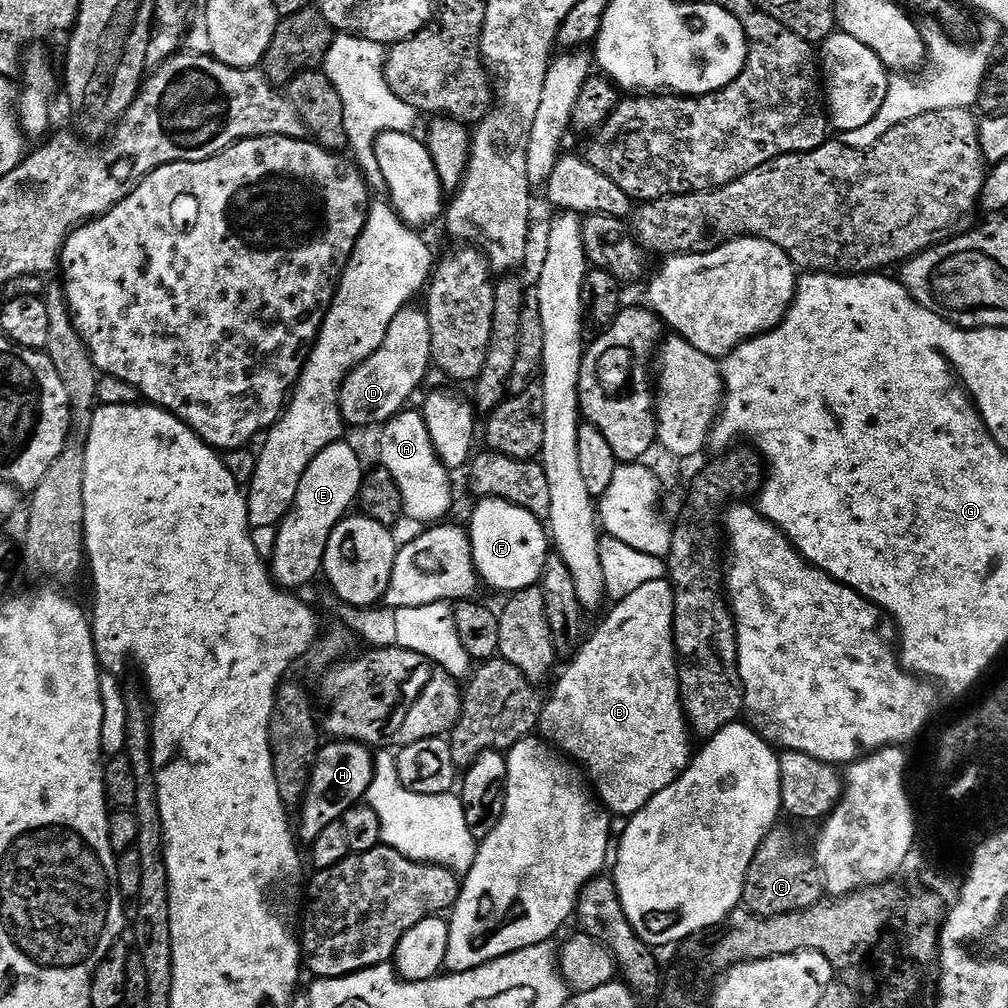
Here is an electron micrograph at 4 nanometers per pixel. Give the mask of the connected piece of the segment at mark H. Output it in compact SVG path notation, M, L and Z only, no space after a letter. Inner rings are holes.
M333 739L333 744L325 743L316 754L312 764L312 773L308 776L308 788L304 791L300 808L300 828L298 824L298 840L301 845L310 846L326 826L340 823L342 814L367 797L374 771L374 752L369 745L358 744L355 740Z

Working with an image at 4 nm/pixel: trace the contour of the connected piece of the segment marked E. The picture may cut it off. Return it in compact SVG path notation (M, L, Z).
M344 443L326 446L306 466L292 508L275 529L276 545L272 548L272 560L270 556L270 571L272 579L285 590L300 590L296 588L306 587L316 575L321 575L330 534L349 515L348 507L357 503L366 468L360 465L359 454Z

